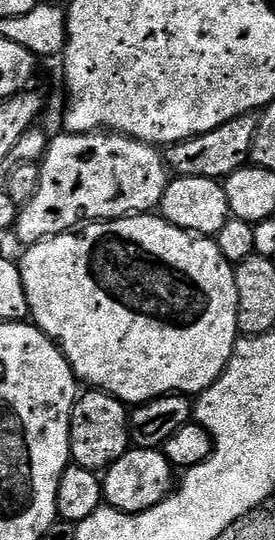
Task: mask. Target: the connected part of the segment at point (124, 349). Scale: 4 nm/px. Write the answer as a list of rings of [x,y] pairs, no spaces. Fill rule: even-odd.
[[[149,212],[93,222],[85,225],[79,232],[55,234],[52,238],[31,243],[25,250],[28,251],[25,252],[24,259],[19,259],[18,265],[31,321],[60,347],[64,359],[71,364],[81,383],[89,382],[89,387],[103,390],[105,394],[113,394],[125,404],[148,402],[151,398],[161,398],[164,394],[199,396],[203,390],[210,388],[219,380],[228,366],[228,361],[232,359],[238,341],[236,271],[233,263],[228,262],[226,256],[222,256],[218,244],[211,237],[192,234],[188,230],[171,226],[166,219]]]

